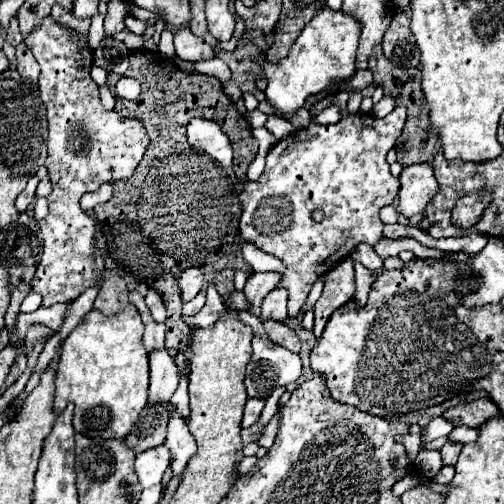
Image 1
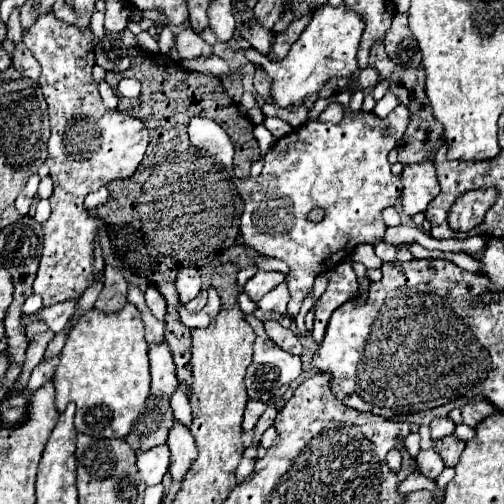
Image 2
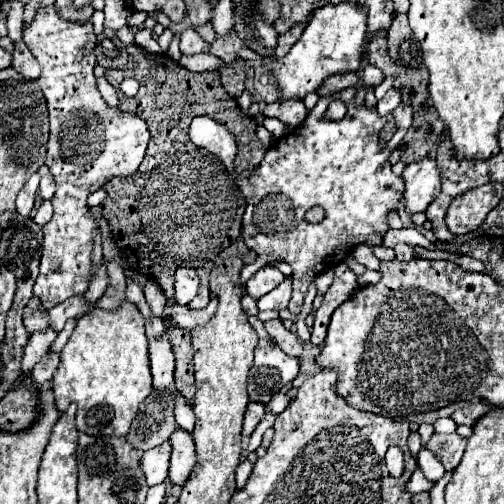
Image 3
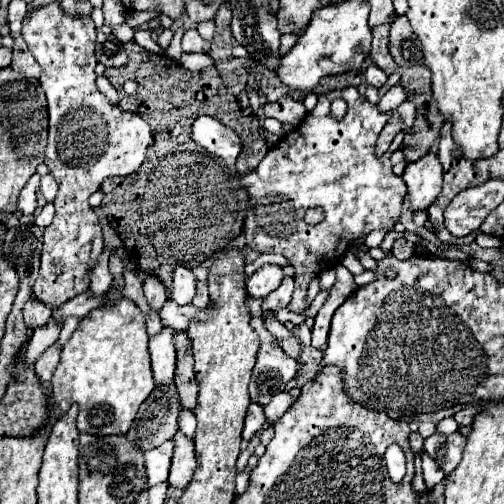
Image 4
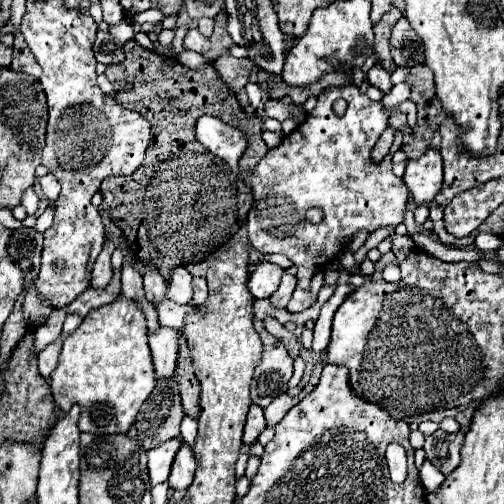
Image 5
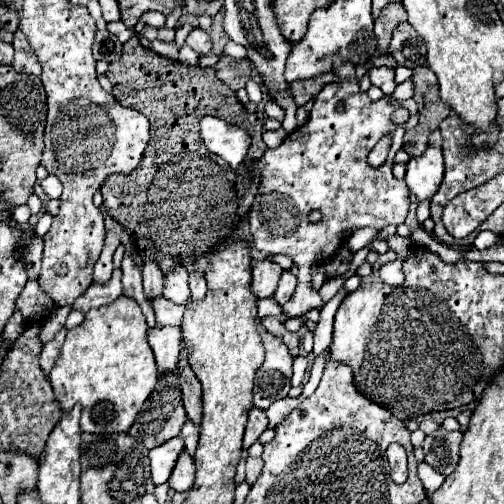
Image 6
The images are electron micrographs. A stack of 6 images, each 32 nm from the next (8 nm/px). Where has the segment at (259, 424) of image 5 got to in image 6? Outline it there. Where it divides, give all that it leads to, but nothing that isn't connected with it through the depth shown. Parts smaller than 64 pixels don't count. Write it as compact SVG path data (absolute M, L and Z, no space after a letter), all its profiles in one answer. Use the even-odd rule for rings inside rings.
M252 408L250 416L248 416L248 424L246 424L246 434L244 434L244 450L248 450L266 428L268 428L268 418L266 418L264 410Z

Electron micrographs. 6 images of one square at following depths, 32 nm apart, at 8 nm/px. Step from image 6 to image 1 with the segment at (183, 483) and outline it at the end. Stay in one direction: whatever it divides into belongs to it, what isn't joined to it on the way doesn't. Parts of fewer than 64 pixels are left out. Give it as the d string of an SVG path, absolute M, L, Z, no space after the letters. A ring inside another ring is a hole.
M170 410L170 422L168 422L168 438L164 446L170 450L172 462L172 474L180 478L188 466L188 460L196 454L196 442L194 436L188 430L188 422L176 414L176 410Z

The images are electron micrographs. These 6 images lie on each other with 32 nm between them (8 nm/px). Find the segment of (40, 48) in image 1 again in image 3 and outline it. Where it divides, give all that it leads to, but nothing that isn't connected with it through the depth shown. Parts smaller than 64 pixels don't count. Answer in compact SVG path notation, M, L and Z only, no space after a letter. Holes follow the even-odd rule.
M48 6L44 10L38 10L32 22L24 24L24 42L34 54L34 58L42 64L42 76L38 78L38 84L46 96L48 112L50 112L50 140L46 148L46 166L50 168L50 174L56 182L56 194L52 198L54 206L54 218L44 226L44 246L42 246L42 260L40 260L40 274L34 284L34 296L40 298L44 308L52 308L72 296L84 294L88 290L92 272L96 270L96 264L100 264L102 258L102 236L100 228L94 222L86 198L104 186L114 176L131 176L138 170L138 166L144 160L144 152L150 140L150 132L144 120L140 120L134 114L122 112L118 108L110 108L104 98L100 96L96 88L94 78L94 66L96 66L96 34L92 28L92 22L70 22L62 16L58 16L56 6Z

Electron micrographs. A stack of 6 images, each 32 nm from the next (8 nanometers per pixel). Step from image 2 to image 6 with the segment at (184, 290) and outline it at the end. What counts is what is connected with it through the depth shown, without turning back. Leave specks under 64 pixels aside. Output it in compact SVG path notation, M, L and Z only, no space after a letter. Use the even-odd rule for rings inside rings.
M174 266L164 276L164 298L174 304L188 304L190 288L188 288L188 272L184 266Z

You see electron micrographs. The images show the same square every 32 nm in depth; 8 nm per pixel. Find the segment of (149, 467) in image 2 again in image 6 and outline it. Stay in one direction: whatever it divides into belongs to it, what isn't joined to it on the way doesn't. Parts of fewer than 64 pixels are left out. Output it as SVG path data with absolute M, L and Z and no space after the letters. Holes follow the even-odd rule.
M180 436L150 450L150 466L152 466L154 484L164 484L170 478L172 468L176 466L176 460L182 454L182 450L184 450L184 440Z

